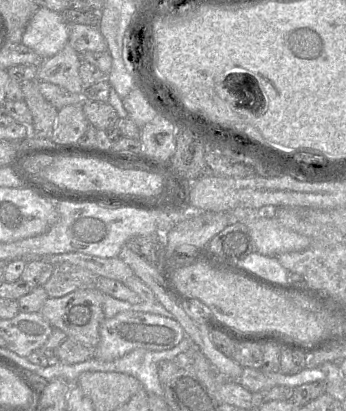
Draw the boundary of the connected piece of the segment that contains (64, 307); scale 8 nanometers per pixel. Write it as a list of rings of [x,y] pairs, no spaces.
[[[97,288],[78,289],[63,297],[49,297],[40,313],[53,328],[60,329],[69,338],[86,346],[96,347],[100,340],[100,325],[105,319],[103,300],[104,293]]]

